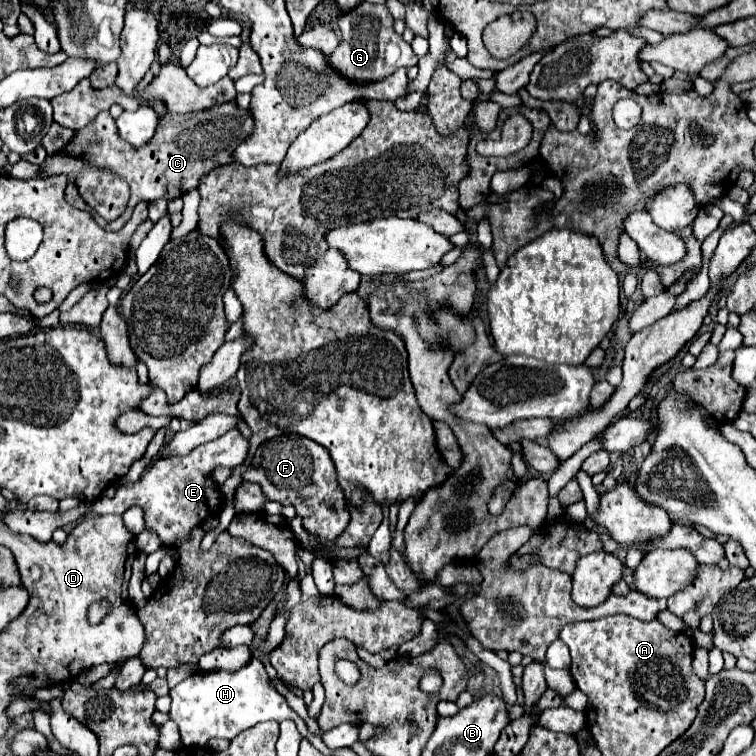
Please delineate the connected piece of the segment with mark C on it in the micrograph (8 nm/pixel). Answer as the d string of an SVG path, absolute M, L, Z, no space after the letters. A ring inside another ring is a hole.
M230 100L230 102L224 102L222 106L214 106L212 110L202 110L198 114L162 116L158 120L158 130L154 138L146 142L146 146L136 148L136 146L130 146L128 142L122 142L110 112L102 112L86 128L78 130L70 144L66 144L54 156L48 156L40 164L38 176L40 178L50 178L58 174L68 176L65 199L72 206L90 212L96 223L106 231L118 231L130 219L134 206L138 202L154 202L158 198L174 200L178 196L184 196L186 192L196 190L200 178L210 174L210 170L214 170L216 166L234 162L234 150L238 142L246 140L252 134L252 130L254 130L254 124L252 124L250 110L242 110L238 108L236 100ZM84 166L112 168L130 184L130 190L132 190L130 202L124 213L115 221L105 221L78 194L75 177Z

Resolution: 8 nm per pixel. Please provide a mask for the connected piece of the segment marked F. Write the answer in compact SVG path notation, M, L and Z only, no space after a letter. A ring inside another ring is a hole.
M282 434L258 446L250 468L242 474L244 482L258 482L268 500L276 500L282 506L294 506L296 516L302 518L302 526L308 534L318 538L328 548L328 560L360 558L366 548L338 548L334 540L344 532L350 522L350 512L344 504L344 492L336 482L336 468L324 446L302 438L298 434Z

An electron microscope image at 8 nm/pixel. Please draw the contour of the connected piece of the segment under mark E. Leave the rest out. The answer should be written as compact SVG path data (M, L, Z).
M230 430L212 442L200 444L192 454L184 458L156 460L136 482L130 482L124 476L122 480L118 480L116 496L98 498L92 510L96 514L124 514L128 508L140 506L144 510L144 524L158 536L160 546L176 548L182 540L188 538L192 528L202 526L206 518L222 512L222 492L214 482L212 472L218 466L236 468L244 464L246 456L248 440L244 440L238 430Z

